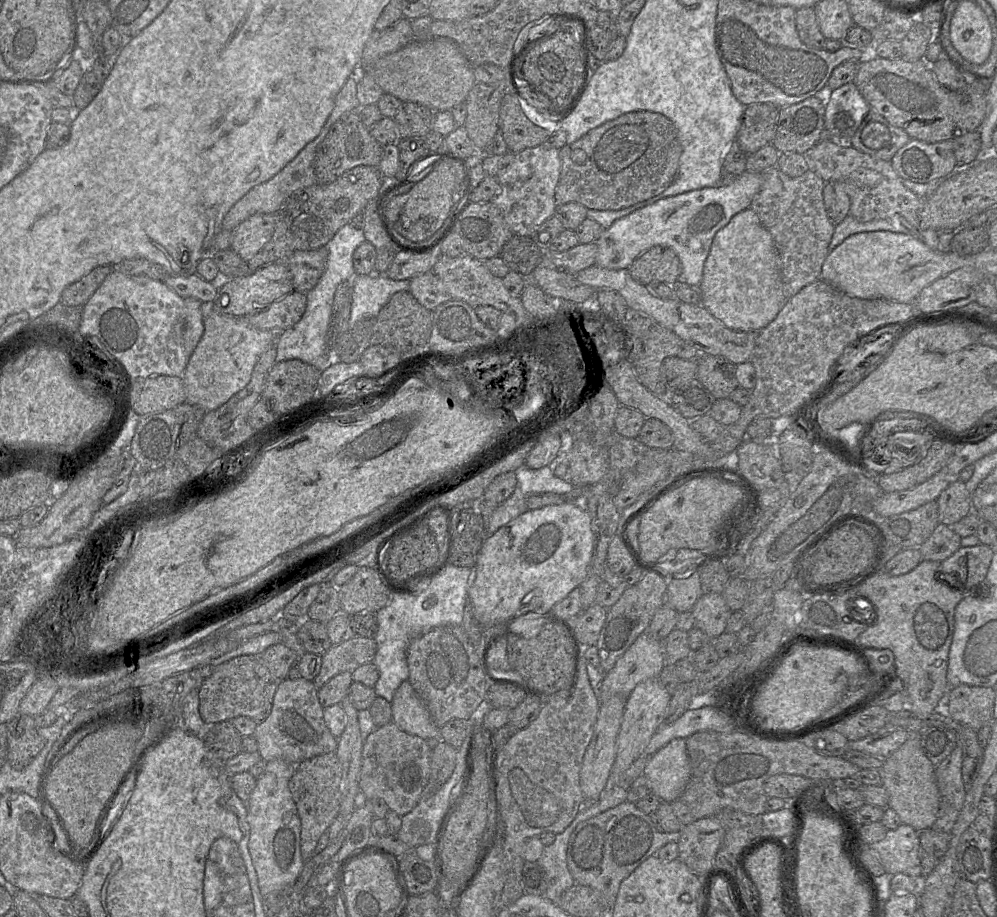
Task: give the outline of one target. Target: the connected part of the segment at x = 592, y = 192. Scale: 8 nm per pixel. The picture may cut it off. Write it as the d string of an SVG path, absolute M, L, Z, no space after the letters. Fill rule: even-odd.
M626 113L592 129L579 140L560 149L561 172L555 191L557 206L576 202L587 209L610 211L633 206L661 194L675 179L682 154L678 131L673 122L660 113Z

